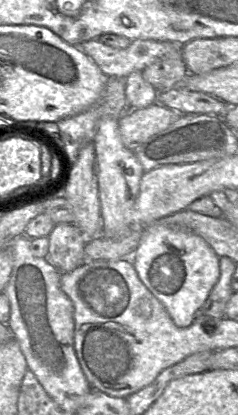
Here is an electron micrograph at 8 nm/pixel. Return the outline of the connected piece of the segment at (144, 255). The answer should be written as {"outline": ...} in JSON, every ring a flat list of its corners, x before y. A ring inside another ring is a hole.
{"outline":[[158,221,143,227,140,243,131,256,138,277,164,305,174,324,189,327,220,276,219,256,200,236,171,229]]}

